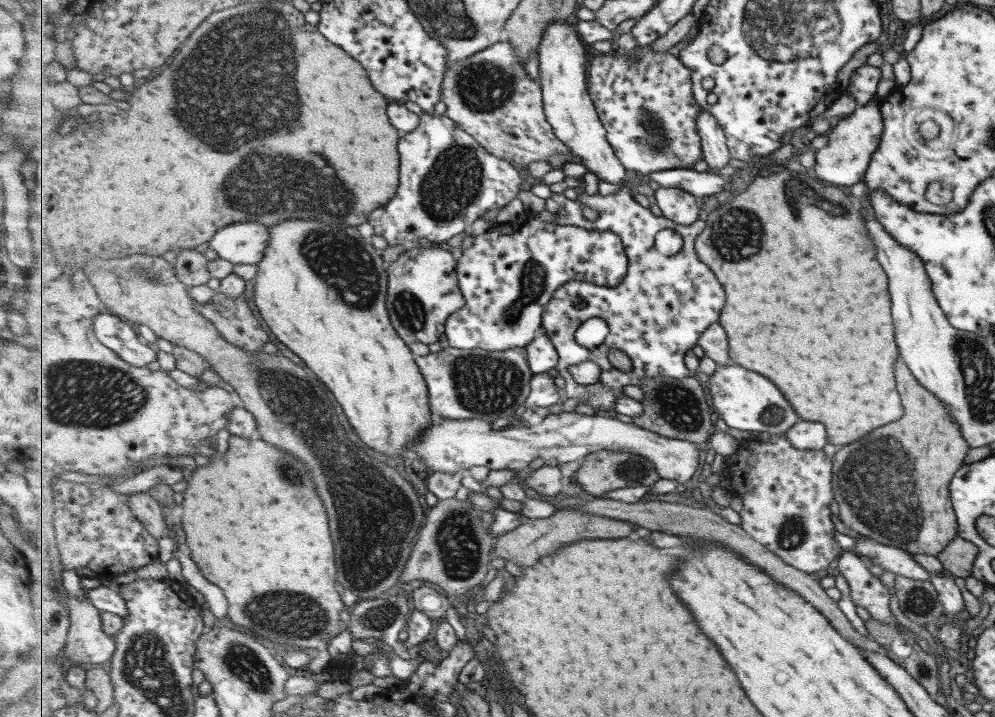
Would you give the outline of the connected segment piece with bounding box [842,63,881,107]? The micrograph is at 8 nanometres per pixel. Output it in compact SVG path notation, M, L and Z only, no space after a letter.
M864 63L855 70L854 76L848 82L848 86L843 88L842 91L853 96L852 98L855 100L857 107L864 106L876 98L876 88L878 88L880 77L880 67Z

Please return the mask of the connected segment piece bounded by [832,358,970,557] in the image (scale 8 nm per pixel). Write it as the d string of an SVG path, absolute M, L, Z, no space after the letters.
M900 358L894 364L894 370L898 392L904 404L904 416L898 422L868 432L864 438L860 438L860 442L838 448L832 458L834 493L840 506L839 519L858 534L885 543L886 546L936 557L958 532L948 488L956 470L965 464L965 452L970 446L964 440L960 425L952 418L945 404L914 378L914 374Z

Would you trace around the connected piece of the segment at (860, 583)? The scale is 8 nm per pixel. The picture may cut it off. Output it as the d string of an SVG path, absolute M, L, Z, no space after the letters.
M848 550L841 554L837 565L840 574L850 585L850 598L855 606L866 608L871 618L893 624L896 617L888 605L891 598L889 588L870 573L868 563L862 557L852 553L852 550Z

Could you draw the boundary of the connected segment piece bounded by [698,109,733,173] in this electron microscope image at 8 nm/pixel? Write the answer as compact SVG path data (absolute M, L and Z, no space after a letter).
M706 109L698 119L698 124L703 138L705 160L710 168L714 168L719 173L733 158L728 144L728 135L716 116Z

